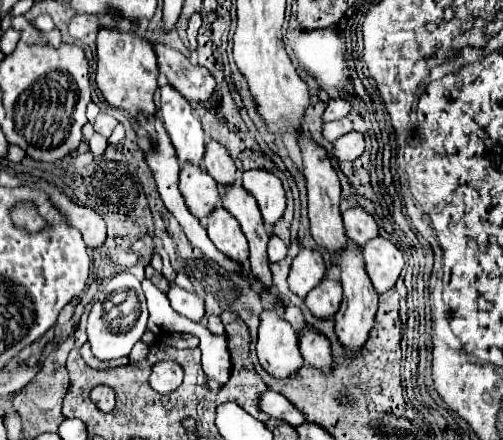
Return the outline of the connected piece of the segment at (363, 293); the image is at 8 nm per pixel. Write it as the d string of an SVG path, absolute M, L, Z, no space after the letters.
M348 242L346 250L340 254L338 258L340 270L342 270L342 286L344 286L344 302L338 310L338 314L334 316L336 320L336 336L338 342L342 344L342 348L346 350L346 354L350 358L356 358L364 346L366 340L370 336L370 330L374 326L374 316L376 316L376 308L378 308L378 294L372 288L372 282L362 266L362 256L360 256L360 248L354 246L354 242Z

